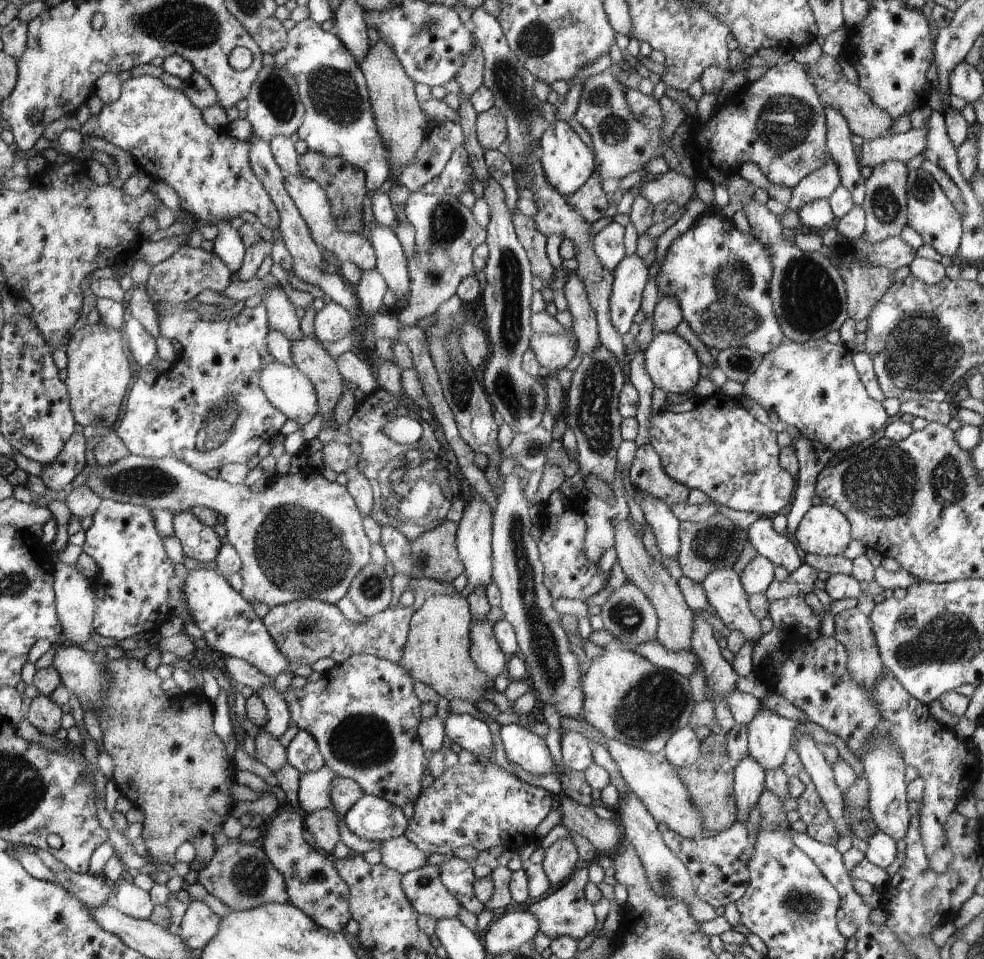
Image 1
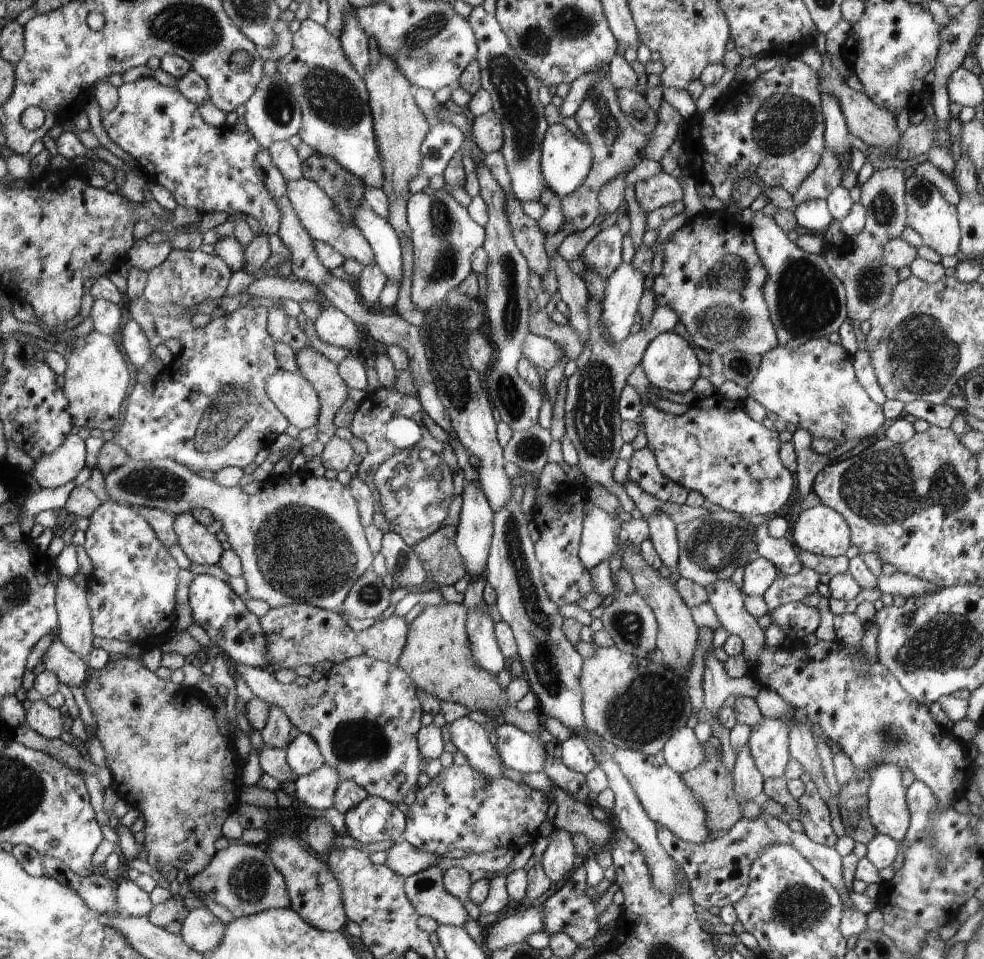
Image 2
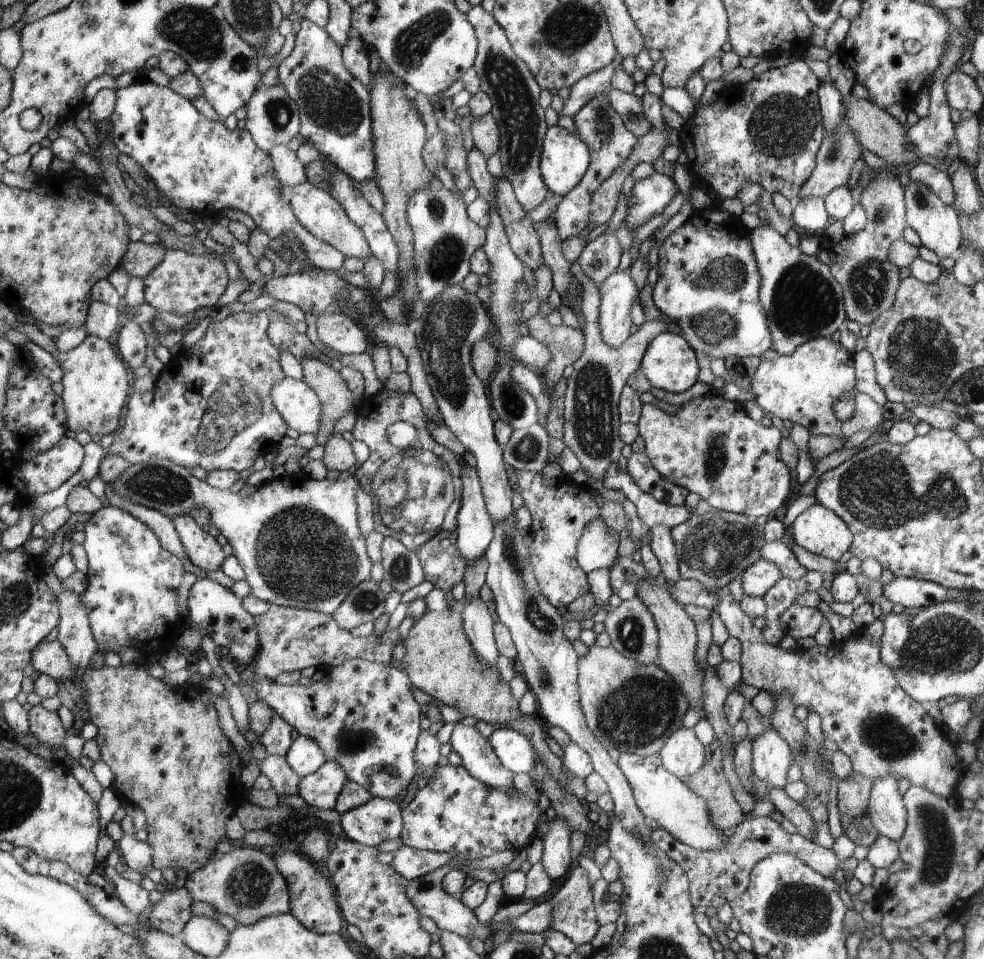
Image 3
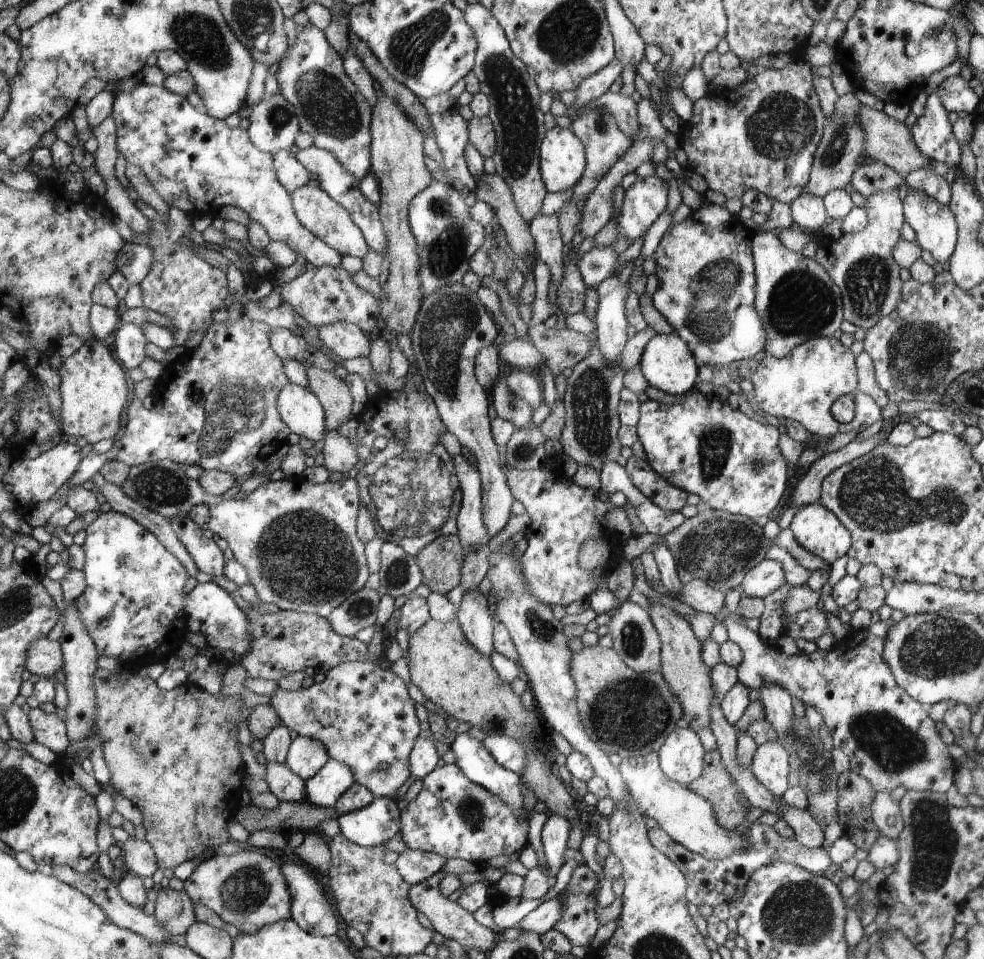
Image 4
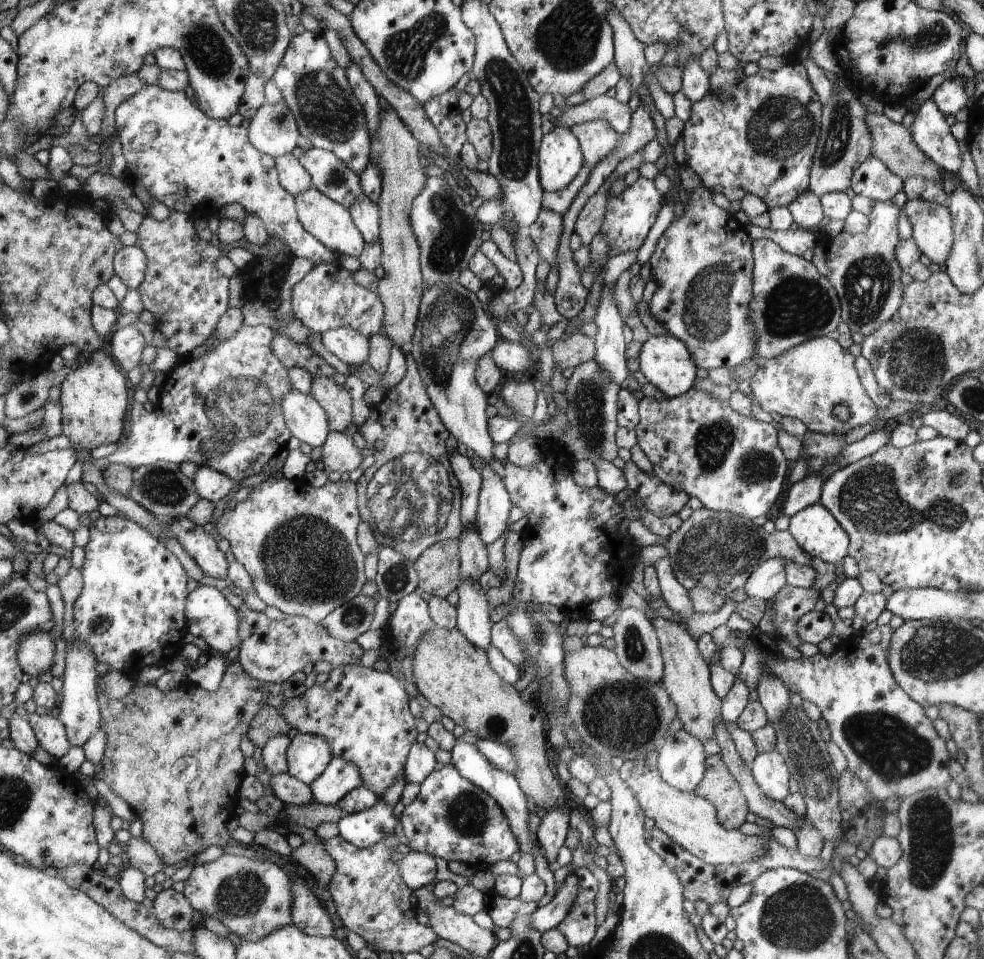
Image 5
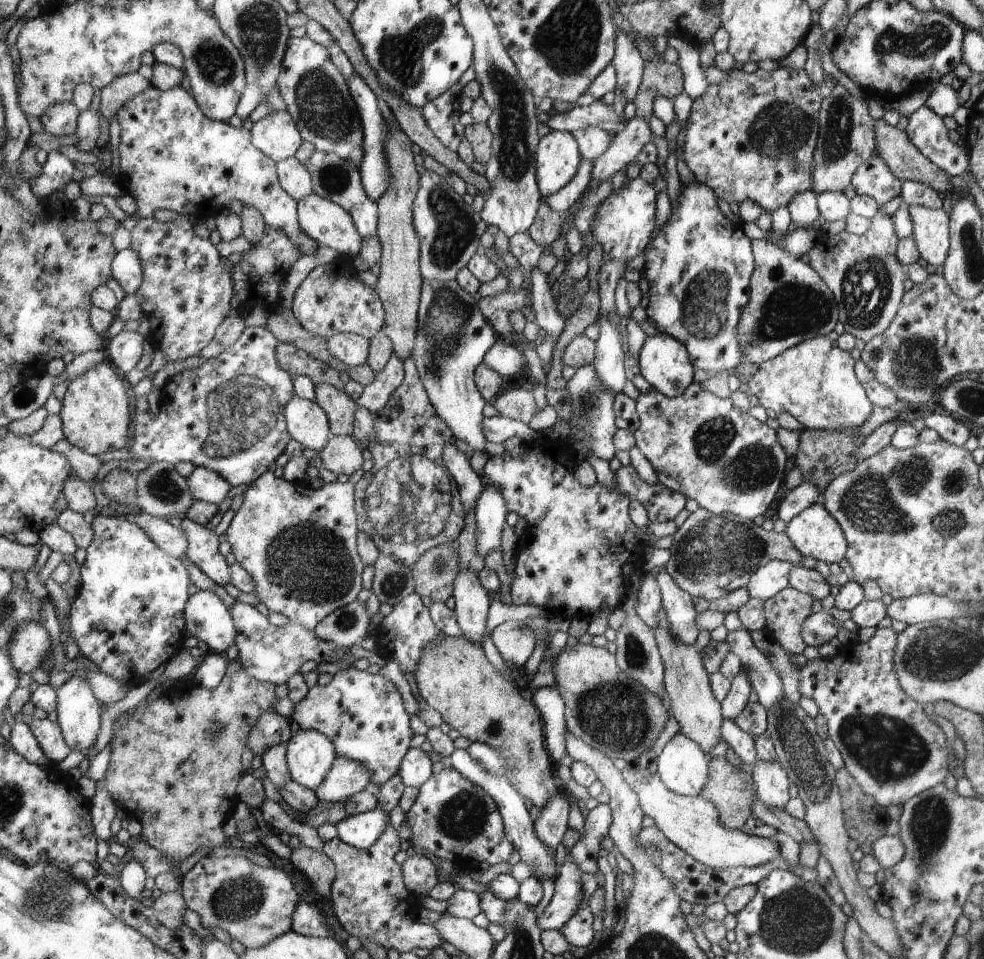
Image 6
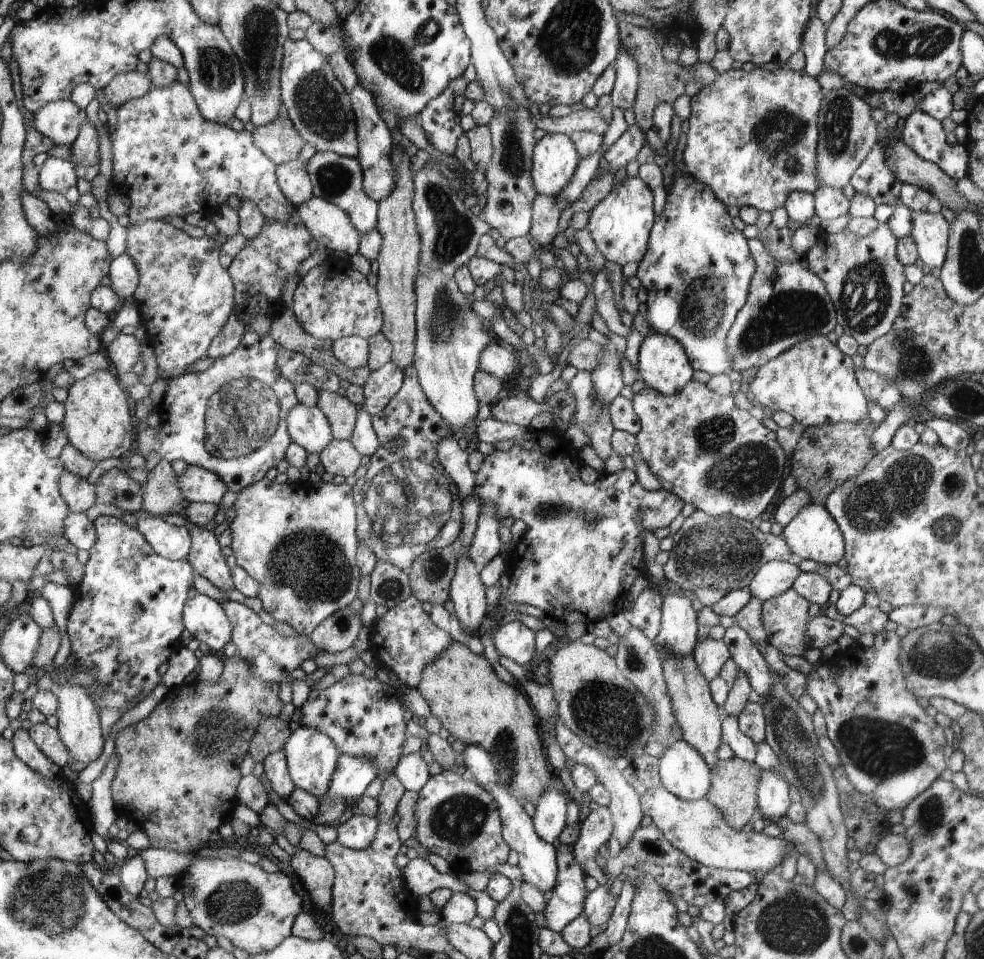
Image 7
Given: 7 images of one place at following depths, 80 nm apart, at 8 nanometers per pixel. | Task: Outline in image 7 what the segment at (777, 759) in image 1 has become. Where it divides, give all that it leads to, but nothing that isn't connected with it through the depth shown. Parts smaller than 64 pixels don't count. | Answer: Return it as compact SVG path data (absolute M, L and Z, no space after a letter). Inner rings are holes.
M762 772L757 788L757 816L768 821L784 817L792 803L788 795L789 785L787 779L777 772Z

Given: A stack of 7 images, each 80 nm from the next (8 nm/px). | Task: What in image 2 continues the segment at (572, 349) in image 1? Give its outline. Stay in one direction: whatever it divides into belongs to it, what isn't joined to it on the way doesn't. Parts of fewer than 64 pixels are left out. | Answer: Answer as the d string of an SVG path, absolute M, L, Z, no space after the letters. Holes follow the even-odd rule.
M529 332L523 342L523 357L545 372L561 361L563 352L558 343Z

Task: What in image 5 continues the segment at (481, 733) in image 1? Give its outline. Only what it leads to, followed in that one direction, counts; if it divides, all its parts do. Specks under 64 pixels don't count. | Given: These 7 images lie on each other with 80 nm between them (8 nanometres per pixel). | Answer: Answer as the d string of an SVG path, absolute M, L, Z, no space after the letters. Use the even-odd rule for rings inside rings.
M458 742L454 745L454 748L450 751L452 756L451 763L459 770L459 773L463 775L468 782L475 783L476 786L483 788L503 809L503 813L507 817L507 821L511 825L512 834L519 841L519 851L522 855L534 856L534 838L530 834L530 828L528 827L528 820L530 818L530 812L526 807L527 796L522 792L519 787L519 782L513 773L507 773L503 770L497 769L492 762L490 762L486 756L484 756L473 744Z

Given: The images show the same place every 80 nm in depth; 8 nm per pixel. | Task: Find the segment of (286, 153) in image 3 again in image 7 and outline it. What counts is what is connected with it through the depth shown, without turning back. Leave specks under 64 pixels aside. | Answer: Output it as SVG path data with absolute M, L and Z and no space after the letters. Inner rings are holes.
M299 159L278 166L278 183L294 208L313 197L313 184L306 167Z

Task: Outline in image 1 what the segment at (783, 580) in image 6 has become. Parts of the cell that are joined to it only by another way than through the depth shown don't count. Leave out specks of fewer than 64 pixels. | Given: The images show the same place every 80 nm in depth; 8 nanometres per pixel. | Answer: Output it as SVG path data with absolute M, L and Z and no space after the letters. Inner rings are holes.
M758 555L746 565L739 576L744 590L749 595L765 593L775 581L776 569L777 566L770 560Z

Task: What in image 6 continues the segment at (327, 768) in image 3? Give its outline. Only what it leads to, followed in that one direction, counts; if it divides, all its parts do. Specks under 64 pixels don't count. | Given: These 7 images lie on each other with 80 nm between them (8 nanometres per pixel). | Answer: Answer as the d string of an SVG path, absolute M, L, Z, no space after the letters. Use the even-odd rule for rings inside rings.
M339 755L327 777L314 792L320 801L345 803L356 793L364 791L370 781L371 770L367 766Z

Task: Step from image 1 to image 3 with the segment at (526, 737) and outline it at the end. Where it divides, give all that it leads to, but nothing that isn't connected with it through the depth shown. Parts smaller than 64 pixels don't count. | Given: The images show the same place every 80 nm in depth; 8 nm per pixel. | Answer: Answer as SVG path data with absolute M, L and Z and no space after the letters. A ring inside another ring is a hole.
M510 727L496 729L487 739L499 761L512 773L529 774L538 763L538 754L531 740Z

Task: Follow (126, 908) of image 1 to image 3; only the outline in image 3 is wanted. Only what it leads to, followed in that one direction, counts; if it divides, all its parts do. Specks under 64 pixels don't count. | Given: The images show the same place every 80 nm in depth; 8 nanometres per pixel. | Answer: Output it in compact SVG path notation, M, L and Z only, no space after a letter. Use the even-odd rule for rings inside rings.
M106 861L102 863L101 873L106 876L108 880L112 881L121 902L129 909L140 914L140 912L150 906L149 892L145 888L142 888L140 883L119 876L116 869L106 863Z

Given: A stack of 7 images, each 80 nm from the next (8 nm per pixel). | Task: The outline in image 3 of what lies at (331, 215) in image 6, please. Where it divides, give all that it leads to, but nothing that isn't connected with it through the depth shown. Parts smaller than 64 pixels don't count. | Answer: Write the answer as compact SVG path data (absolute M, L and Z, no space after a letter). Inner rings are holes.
M308 181L295 187L283 187L282 192L291 202L291 206L302 226L306 227L316 238L330 243L346 257L358 257L366 260L372 256L370 244L363 230L352 222L343 205L324 189L318 188Z

